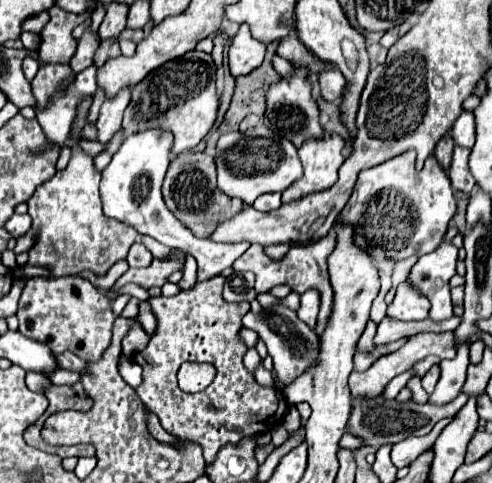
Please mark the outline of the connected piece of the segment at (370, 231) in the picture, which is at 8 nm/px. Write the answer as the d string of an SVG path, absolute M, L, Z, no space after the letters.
M408 150L400 156L394 156L382 164L374 166L374 168L362 170L358 174L358 180L356 180L354 192L348 200L348 206L340 212L342 222L354 224L354 242L358 246L362 246L366 252L370 252L372 258L402 260L412 254L422 256L422 254L432 252L442 242L448 222L456 214L456 200L452 196L450 180L446 176L446 172L442 170L442 166L438 164L438 160L434 156L428 156L422 172L418 172L414 168L414 158L416 158L416 152Z

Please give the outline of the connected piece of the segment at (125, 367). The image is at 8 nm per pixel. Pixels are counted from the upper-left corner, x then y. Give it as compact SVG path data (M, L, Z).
M122 356L122 358L120 358L120 362L118 362L118 372L120 372L120 376L122 376L132 388L136 388L136 386L142 384L142 368L140 368L136 362L132 362L128 356Z

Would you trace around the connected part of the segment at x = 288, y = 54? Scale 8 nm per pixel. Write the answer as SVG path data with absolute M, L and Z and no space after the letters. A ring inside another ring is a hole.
M290 32L286 38L280 40L280 44L278 44L278 48L276 48L276 54L282 56L282 58L286 58L286 60L294 60L294 62L306 64L306 66L310 68L310 72L320 72L322 68L332 66L332 64L324 64L324 62L316 60L316 58L308 52L308 48L296 38L294 32Z

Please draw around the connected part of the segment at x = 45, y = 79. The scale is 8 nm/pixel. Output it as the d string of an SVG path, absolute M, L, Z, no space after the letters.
M48 64L40 66L40 72L32 80L32 94L38 100L38 108L46 106L46 100L56 94L56 86L60 84L62 78L70 76L70 66L68 64Z

